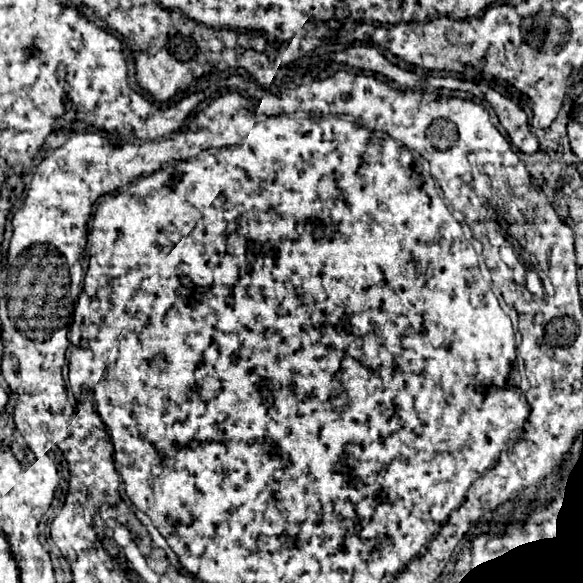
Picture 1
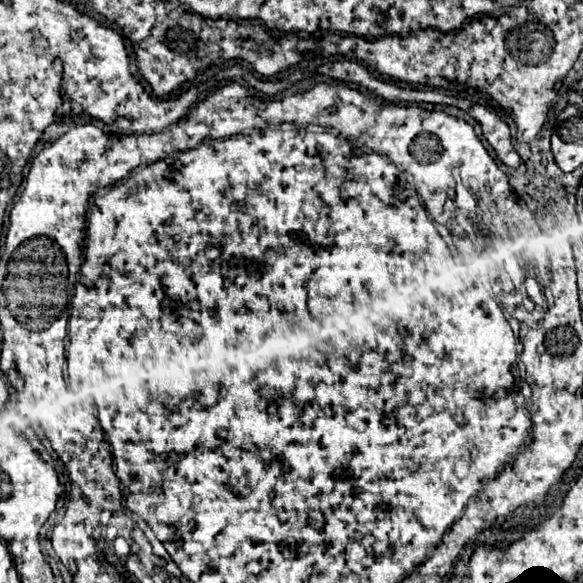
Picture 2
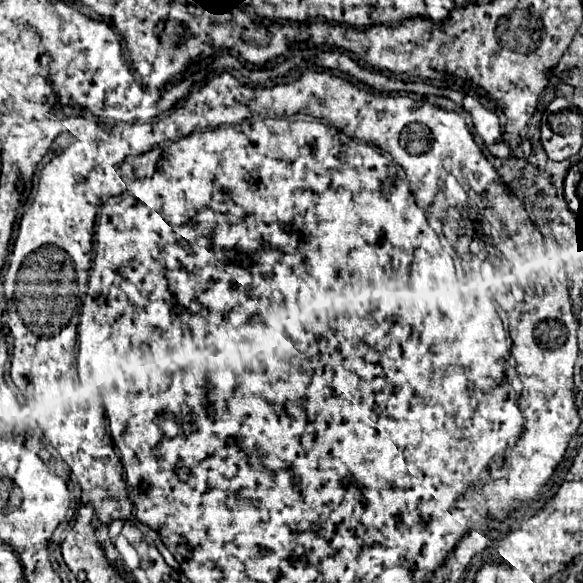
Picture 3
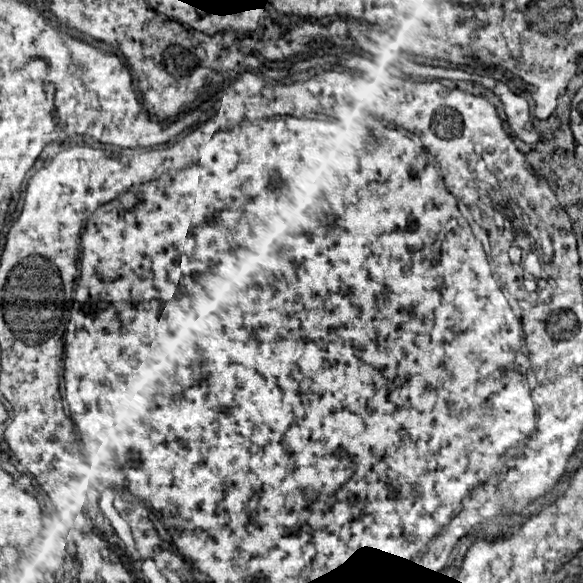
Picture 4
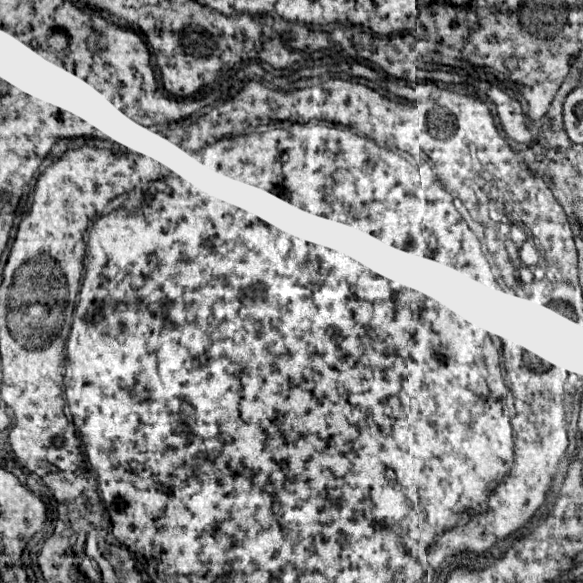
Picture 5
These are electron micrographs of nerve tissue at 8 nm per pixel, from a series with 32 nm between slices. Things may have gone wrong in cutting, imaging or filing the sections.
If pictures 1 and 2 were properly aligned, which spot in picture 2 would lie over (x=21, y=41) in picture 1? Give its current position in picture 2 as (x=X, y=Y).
(x=19, y=33)

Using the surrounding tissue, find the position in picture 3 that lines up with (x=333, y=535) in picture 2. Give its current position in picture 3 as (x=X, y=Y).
(x=343, y=545)

